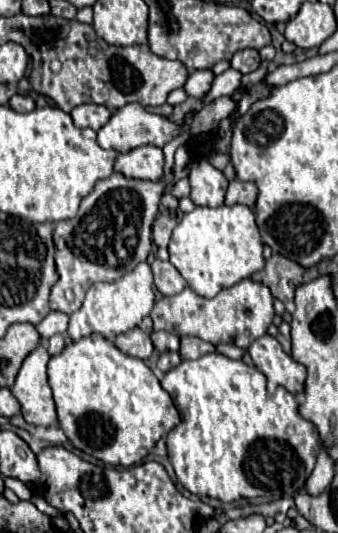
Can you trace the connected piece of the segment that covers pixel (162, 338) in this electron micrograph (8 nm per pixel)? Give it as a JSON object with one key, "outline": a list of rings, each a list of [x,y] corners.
{"outline":[[[154,330],[154,332],[150,332],[150,338],[152,338],[154,348],[160,350],[160,352],[178,350],[178,336],[174,336],[174,334],[170,334],[170,332],[164,332],[164,330],[156,332],[156,330]]]}

